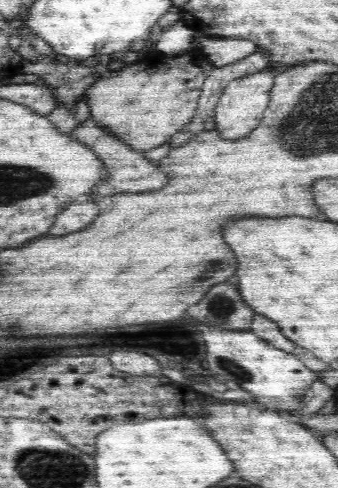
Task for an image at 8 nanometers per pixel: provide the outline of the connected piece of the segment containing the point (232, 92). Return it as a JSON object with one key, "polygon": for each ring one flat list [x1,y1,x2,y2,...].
{"polygon":[[268,68,267,70,233,79,228,84,228,87,220,95,214,109,215,129,222,134,222,138,229,140,246,138,251,131,254,131,255,127,258,127,264,117,263,113,268,107,272,87,274,87,274,77,278,72]]}

